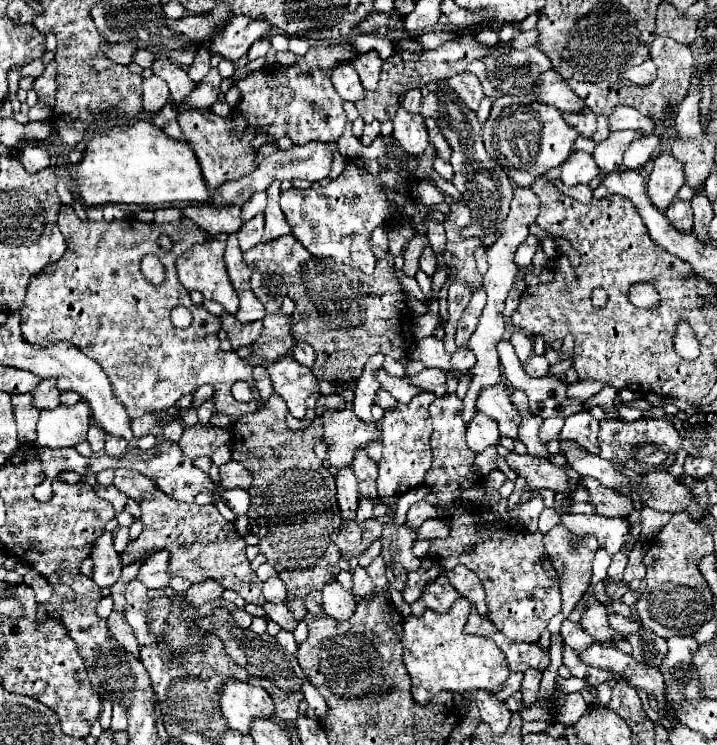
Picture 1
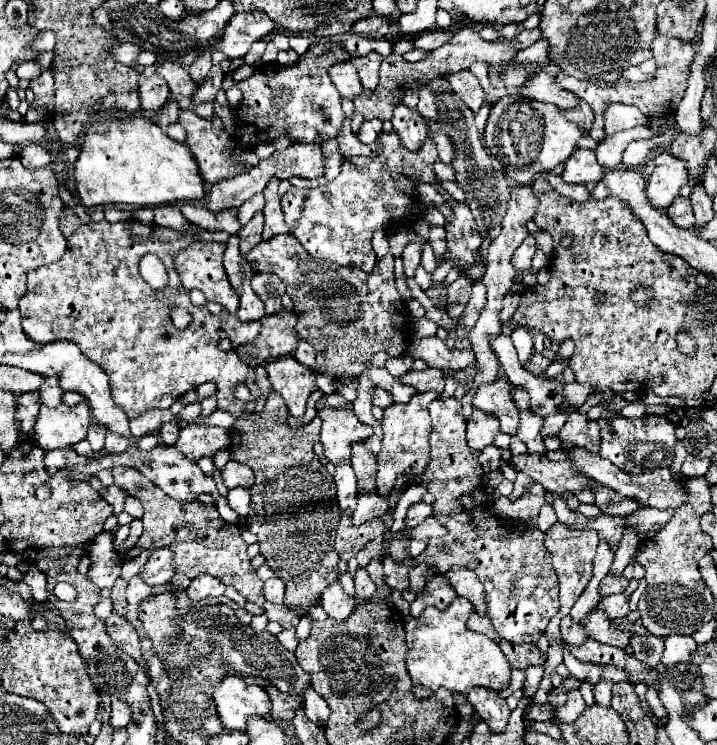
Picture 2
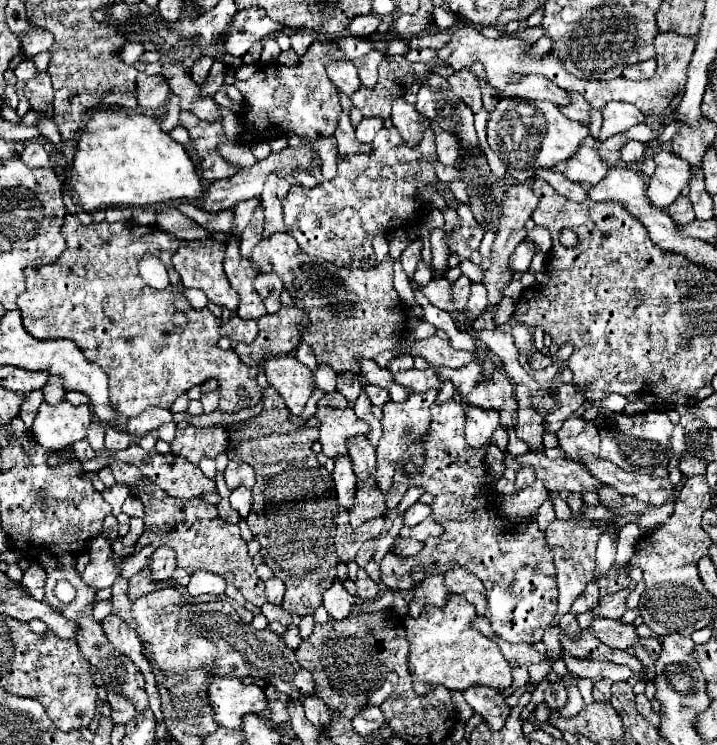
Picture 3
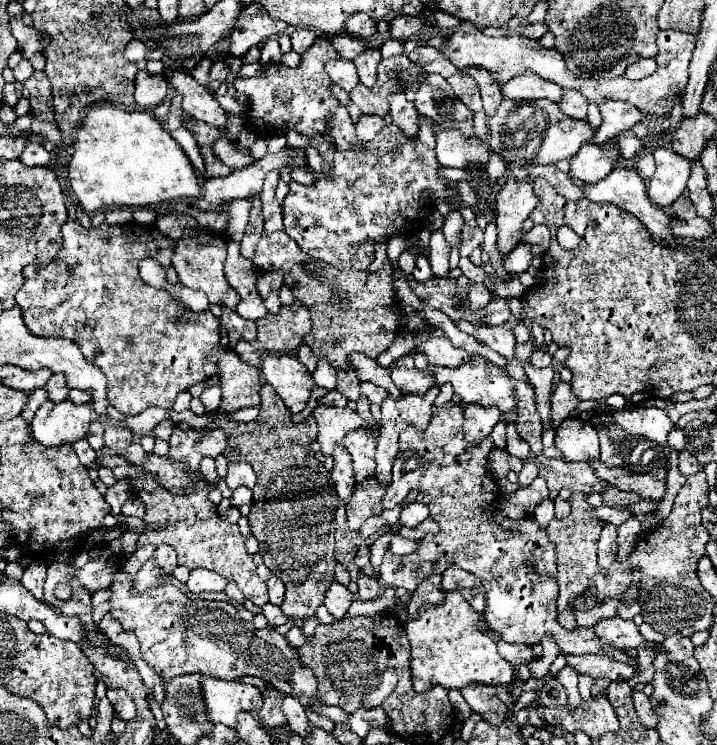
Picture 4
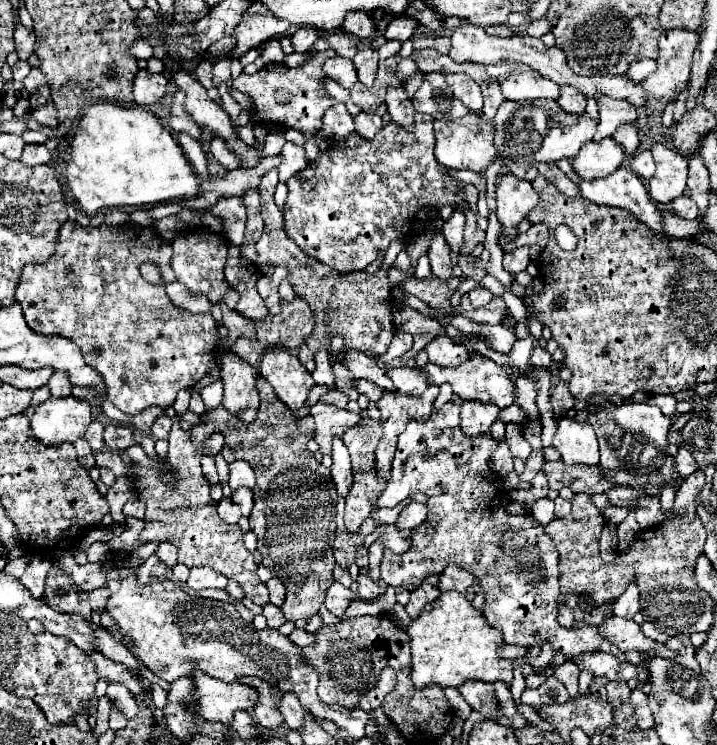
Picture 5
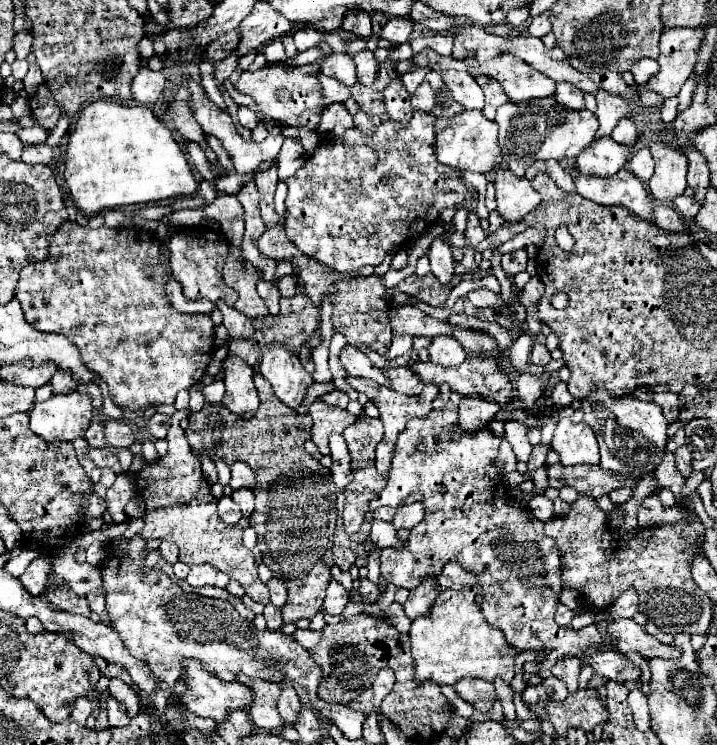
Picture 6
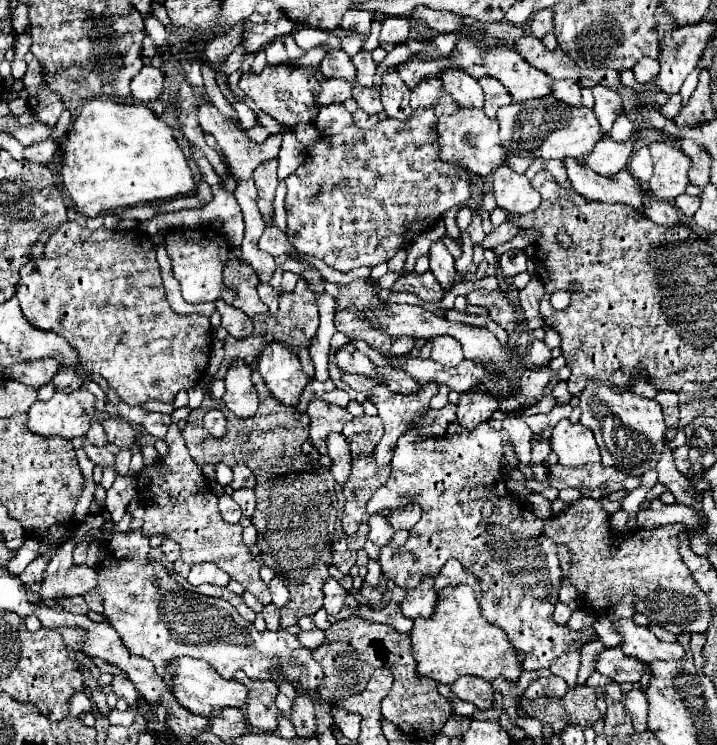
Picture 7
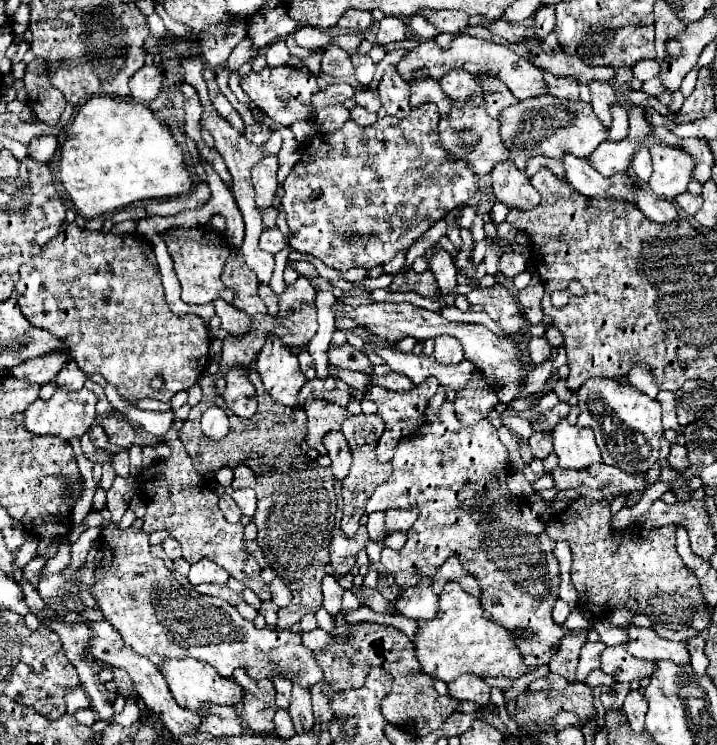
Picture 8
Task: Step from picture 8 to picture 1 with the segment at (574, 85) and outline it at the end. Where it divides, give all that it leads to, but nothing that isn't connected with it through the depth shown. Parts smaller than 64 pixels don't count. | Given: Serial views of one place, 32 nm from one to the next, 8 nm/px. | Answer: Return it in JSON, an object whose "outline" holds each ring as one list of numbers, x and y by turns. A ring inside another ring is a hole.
{"outline":[[586,106,580,112,570,112,570,114,566,112,564,120,568,120,568,124,572,124,580,132,580,136,586,136,586,138,592,138,596,130,596,116]]}

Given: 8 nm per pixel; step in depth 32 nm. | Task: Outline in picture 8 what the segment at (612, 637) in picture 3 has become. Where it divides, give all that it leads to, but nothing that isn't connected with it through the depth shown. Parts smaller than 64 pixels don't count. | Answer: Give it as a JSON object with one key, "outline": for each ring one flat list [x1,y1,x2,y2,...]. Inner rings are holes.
{"outline":[[628,624,628,650,644,660,670,660,680,666,690,662,688,642,672,642,660,638,652,628,636,628]]}

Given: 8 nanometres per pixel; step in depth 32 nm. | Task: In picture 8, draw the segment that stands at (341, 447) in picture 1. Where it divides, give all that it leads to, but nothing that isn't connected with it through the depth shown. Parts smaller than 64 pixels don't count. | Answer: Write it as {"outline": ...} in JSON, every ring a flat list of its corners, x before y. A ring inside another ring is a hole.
{"outline":[[310,400,304,404,304,412,308,418,308,432,304,442,310,448,316,448,320,454,326,452,322,444,322,436,332,430,340,430,342,422,350,416,350,412,338,404,326,400]]}

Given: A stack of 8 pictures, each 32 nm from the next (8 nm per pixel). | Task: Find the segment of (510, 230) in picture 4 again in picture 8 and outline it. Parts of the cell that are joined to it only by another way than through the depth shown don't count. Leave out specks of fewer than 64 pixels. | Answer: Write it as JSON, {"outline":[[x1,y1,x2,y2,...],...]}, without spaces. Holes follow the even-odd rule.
{"outline":[[504,160,490,172,494,196,510,208,532,208,540,202,540,194,532,188,524,170,518,170,512,160]]}

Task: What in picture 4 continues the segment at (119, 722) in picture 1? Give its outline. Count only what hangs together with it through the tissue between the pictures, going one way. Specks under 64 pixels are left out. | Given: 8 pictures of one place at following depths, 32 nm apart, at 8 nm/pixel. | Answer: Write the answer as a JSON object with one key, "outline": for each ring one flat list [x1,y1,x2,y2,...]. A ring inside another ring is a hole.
{"outline":[[116,686,116,688,108,688,108,700,114,706,114,712,122,718,122,720,132,720,136,716,136,704,134,700,128,696,128,692,124,692,124,688]]}

